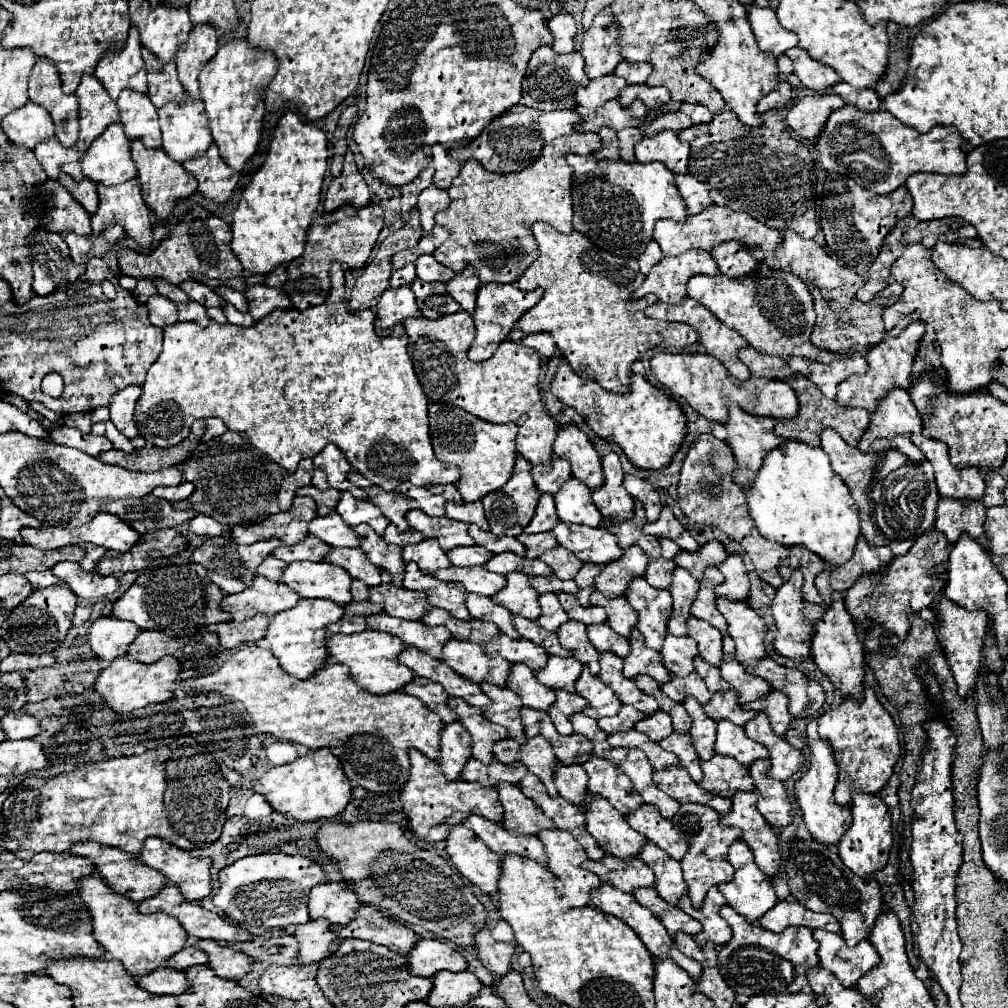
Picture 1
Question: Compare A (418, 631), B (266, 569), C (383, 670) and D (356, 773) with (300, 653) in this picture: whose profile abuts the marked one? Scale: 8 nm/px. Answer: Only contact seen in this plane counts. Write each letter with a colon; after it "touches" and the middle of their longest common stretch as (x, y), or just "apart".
A: apart
B: apart
C: touches (327, 649)
D: touches (290, 673)

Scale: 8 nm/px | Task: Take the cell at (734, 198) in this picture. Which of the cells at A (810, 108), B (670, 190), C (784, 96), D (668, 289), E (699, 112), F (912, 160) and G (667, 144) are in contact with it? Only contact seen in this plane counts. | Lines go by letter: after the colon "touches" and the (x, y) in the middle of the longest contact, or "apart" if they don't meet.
A: touches (788, 125)
B: apart
C: touches (773, 109)
D: apart
E: touches (705, 122)
F: touches (819, 162)
G: touches (689, 147)

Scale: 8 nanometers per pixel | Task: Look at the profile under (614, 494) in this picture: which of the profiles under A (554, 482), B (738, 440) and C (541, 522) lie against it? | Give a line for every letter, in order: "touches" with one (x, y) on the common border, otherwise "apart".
A: apart
B: apart
C: apart

